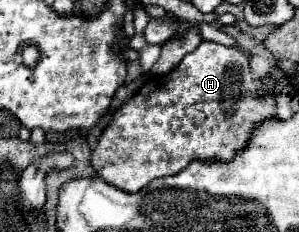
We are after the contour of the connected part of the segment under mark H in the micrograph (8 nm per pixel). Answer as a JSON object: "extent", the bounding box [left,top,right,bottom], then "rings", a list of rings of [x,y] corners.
{"extent":[92,42,280,192],"rings":[[[202,42],[194,52],[186,54],[170,74],[146,82],[114,112],[110,126],[92,152],[92,166],[108,184],[126,192],[138,192],[154,178],[184,170],[192,160],[230,160],[236,150],[244,148],[256,122],[276,116],[276,92],[280,92],[280,84],[276,84],[272,76],[258,82],[252,80],[248,54],[240,52],[240,48]]]}

